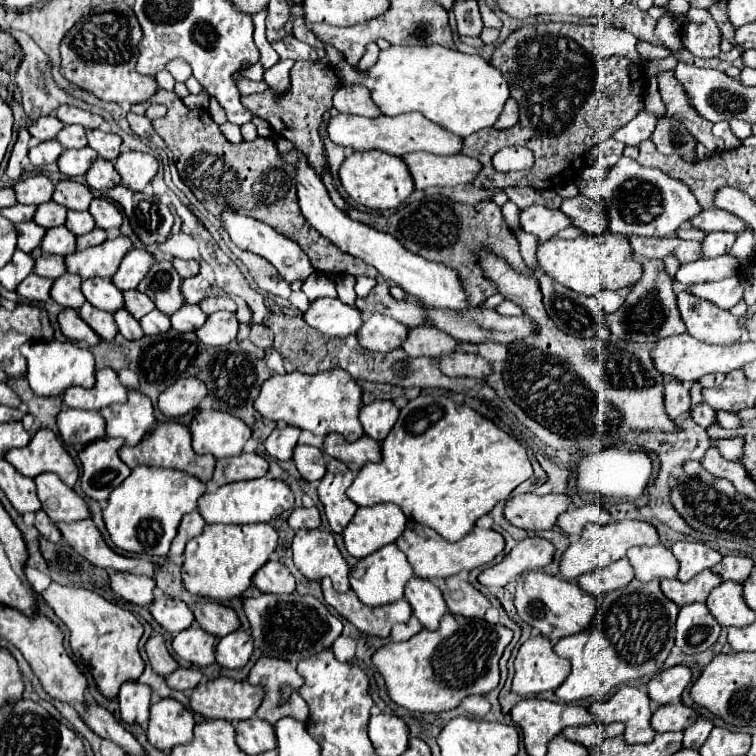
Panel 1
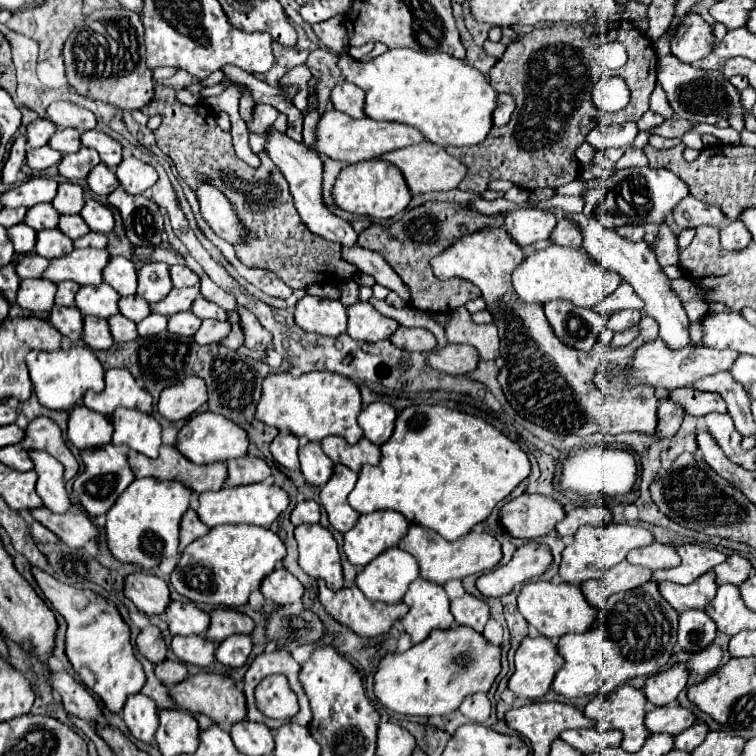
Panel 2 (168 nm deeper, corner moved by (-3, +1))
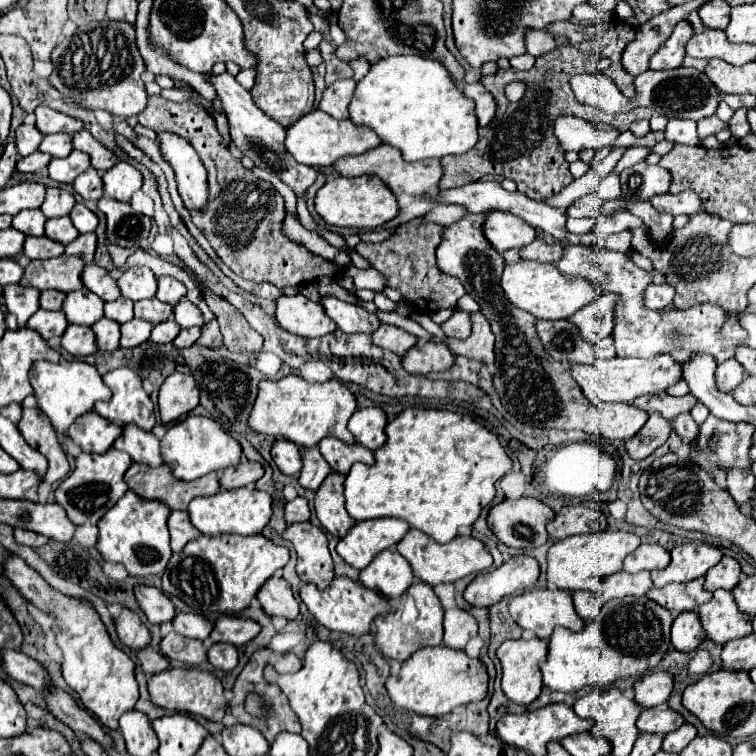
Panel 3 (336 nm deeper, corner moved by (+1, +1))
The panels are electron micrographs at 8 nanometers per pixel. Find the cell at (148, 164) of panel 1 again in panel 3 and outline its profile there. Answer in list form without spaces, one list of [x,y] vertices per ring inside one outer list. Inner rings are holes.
[[[118,162],[102,176],[102,182],[104,182],[104,196],[128,202],[132,194],[140,190],[142,174],[132,164]]]

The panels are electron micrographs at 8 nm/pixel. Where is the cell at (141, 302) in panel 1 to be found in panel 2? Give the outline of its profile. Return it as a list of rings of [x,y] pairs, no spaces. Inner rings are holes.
[[[124,296],[120,300],[120,314],[134,322],[140,322],[150,314],[150,304],[142,296]]]

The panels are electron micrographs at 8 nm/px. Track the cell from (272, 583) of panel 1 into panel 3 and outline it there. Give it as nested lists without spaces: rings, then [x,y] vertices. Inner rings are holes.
[[[272,576],[270,580],[266,580],[256,598],[268,616],[284,616],[288,620],[294,620],[300,612],[290,584],[280,576]]]

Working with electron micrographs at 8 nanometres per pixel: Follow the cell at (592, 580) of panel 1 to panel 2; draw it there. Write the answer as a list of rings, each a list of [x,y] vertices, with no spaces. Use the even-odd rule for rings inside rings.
[[[622,560],[614,568],[606,570],[600,578],[586,580],[580,588],[588,600],[588,604],[596,608],[604,608],[608,596],[616,592],[626,592],[632,588],[638,588],[640,584],[648,582],[652,578],[652,570],[642,566],[632,566],[630,562]]]

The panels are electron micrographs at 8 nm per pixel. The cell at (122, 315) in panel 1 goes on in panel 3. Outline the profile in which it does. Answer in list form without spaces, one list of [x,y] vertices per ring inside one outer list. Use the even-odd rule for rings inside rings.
[[[102,318],[92,326],[92,330],[96,334],[98,350],[114,352],[114,350],[120,348],[120,324],[116,324],[114,320]]]

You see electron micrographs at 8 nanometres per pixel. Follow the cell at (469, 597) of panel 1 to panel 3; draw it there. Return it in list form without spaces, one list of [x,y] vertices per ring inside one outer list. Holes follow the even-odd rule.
[[[452,608],[444,614],[444,646],[462,650],[466,642],[476,636],[476,632],[478,632],[476,620],[468,612]]]

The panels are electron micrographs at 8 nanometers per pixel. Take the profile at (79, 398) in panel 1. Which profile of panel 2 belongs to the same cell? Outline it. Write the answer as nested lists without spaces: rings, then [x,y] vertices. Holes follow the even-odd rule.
[[[112,368],[106,372],[106,388],[102,392],[88,390],[82,398],[82,404],[88,406],[94,412],[110,416],[116,406],[124,408],[136,408],[150,414],[152,398],[148,392],[144,392],[134,376],[124,368]]]

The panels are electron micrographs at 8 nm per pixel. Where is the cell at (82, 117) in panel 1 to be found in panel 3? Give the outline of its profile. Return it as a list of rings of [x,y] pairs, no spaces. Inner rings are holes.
[[[38,106],[34,110],[36,114],[36,128],[42,132],[42,134],[56,134],[56,132],[64,132],[68,136],[72,136],[74,132],[82,130],[84,124],[76,118],[70,118],[62,112],[56,112],[48,106]]]

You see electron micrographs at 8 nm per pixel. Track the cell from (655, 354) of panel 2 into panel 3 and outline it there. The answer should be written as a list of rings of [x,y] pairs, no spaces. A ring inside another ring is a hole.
[[[660,356],[660,360],[640,360],[640,358],[620,360],[620,358],[612,358],[612,360],[600,360],[592,366],[572,364],[570,366],[570,376],[580,386],[582,394],[590,400],[590,404],[596,404],[596,400],[600,400],[600,402],[632,402],[638,396],[652,394],[652,392],[662,392],[668,386],[676,384],[678,378],[682,378],[680,368],[676,368],[676,364],[672,364],[670,356]]]

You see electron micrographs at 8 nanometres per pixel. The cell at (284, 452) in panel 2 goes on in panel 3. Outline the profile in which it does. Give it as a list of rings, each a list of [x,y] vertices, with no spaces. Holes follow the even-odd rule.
[[[278,438],[272,446],[272,460],[278,466],[278,470],[286,476],[294,476],[300,472],[302,468],[302,460],[300,460],[300,450],[296,444],[292,444],[290,440]]]

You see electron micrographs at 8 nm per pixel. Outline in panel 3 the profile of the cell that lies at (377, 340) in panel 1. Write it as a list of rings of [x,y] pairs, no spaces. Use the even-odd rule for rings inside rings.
[[[324,296],[320,300],[324,312],[338,324],[338,328],[346,334],[356,334],[356,332],[364,332],[364,334],[372,334],[378,326],[380,320],[376,318],[376,314],[366,312],[360,306],[342,302],[334,296]]]

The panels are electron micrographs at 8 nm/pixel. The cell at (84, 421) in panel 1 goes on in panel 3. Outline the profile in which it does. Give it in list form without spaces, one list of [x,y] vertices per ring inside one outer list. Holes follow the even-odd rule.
[[[88,412],[88,416],[80,416],[80,420],[72,424],[72,432],[68,432],[68,436],[84,452],[92,452],[92,454],[102,454],[110,450],[120,434],[122,434],[122,426],[104,420],[96,412]]]

